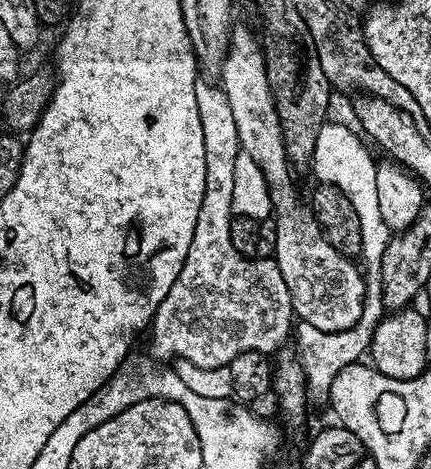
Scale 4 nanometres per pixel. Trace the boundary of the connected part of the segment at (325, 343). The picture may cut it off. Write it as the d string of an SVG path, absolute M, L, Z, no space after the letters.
M368 272L365 277L365 296L363 299L363 314L359 317L359 324L345 332L323 332L320 328L303 322L295 327L295 340L297 339L297 360L306 376L307 394L310 400L323 402L330 396L333 379L349 365L356 364L370 350L370 330L363 331L365 325L374 327L384 316L383 292L379 282L378 272Z

